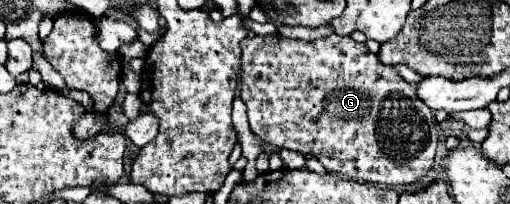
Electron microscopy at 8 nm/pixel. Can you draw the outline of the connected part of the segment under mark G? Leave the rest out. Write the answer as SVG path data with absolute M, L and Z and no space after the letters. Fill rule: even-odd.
M267 35L253 39L245 37L241 41L241 51L239 97L247 105L251 131L261 141L299 151L303 155L311 153L323 163L327 171L337 171L347 175L347 179L367 183L413 183L431 169L437 147L433 111L417 97L417 93L413 93L411 83L399 77L391 65L383 65L363 43L339 35L309 43L281 35Z

